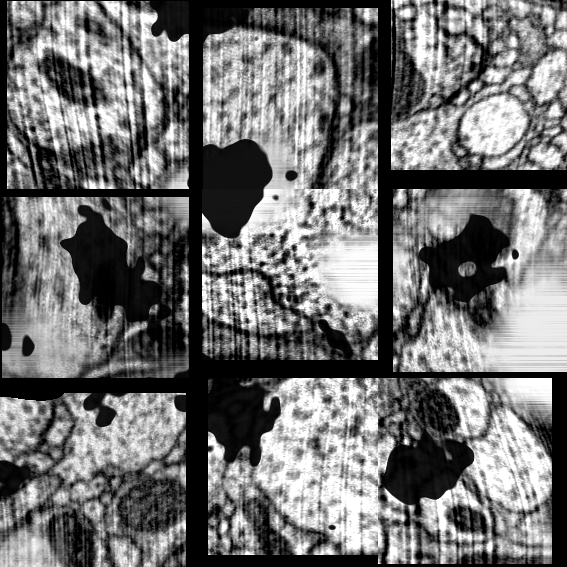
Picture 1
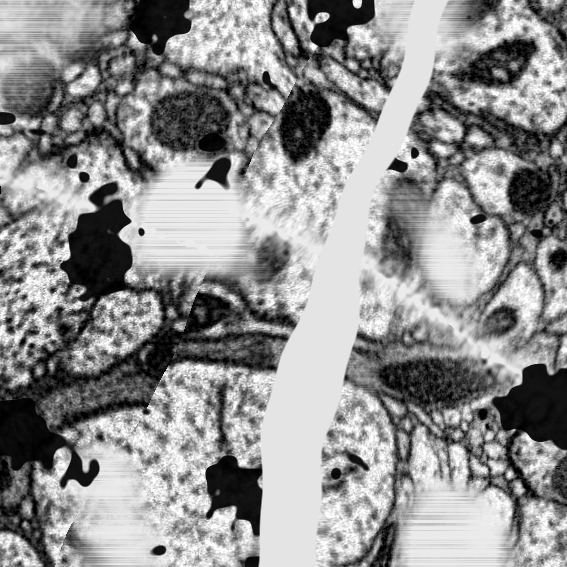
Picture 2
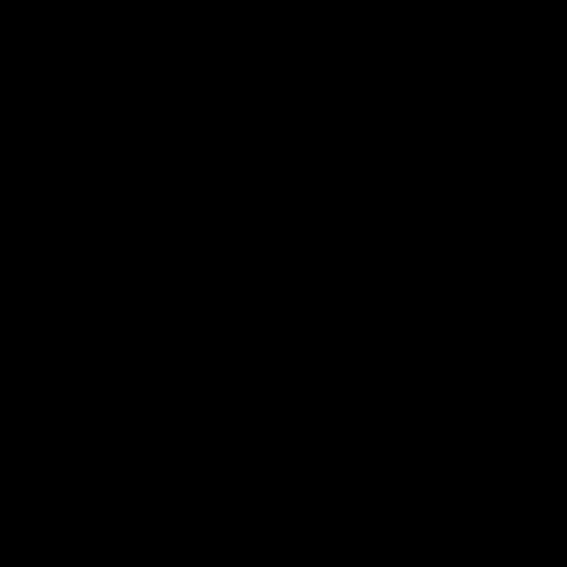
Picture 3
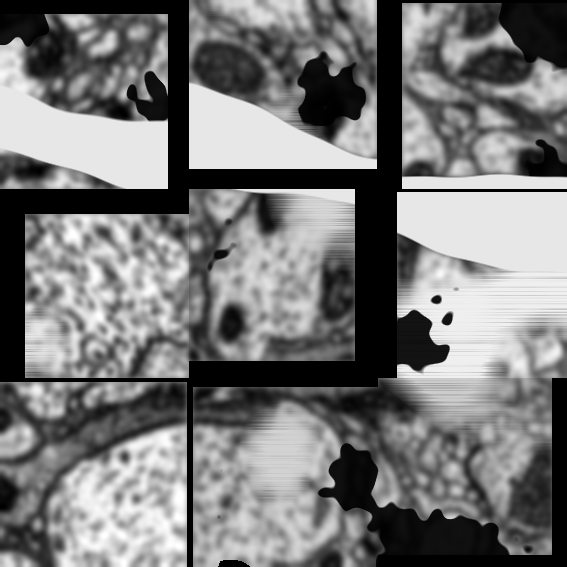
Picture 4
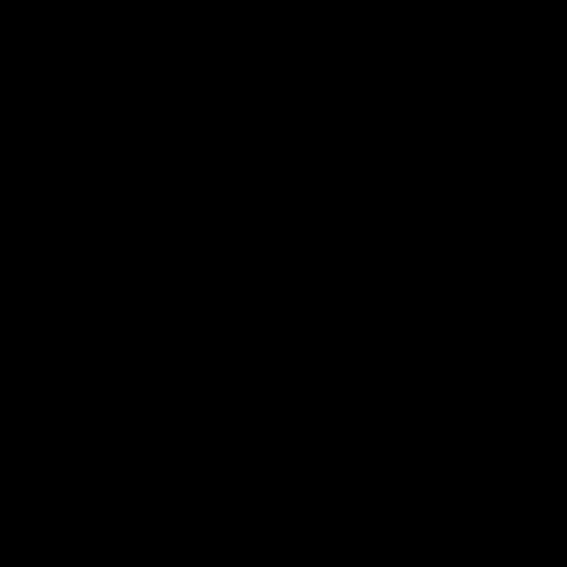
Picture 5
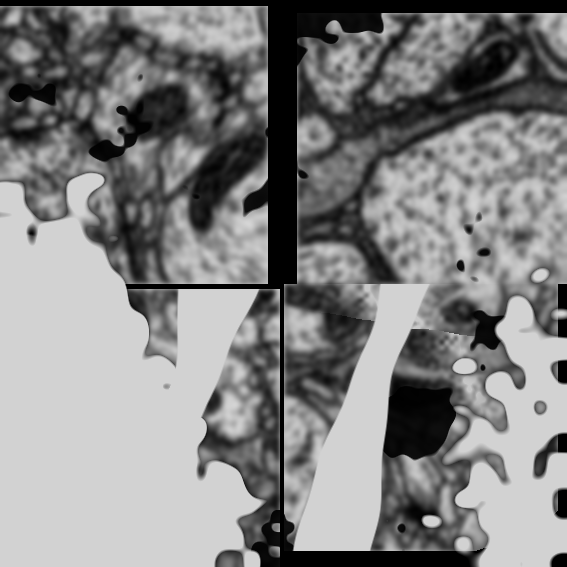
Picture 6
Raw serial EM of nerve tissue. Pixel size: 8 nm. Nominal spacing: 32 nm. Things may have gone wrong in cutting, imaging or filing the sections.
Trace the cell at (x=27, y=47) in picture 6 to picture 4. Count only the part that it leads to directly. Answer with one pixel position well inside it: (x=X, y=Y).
(x=73, y=18)

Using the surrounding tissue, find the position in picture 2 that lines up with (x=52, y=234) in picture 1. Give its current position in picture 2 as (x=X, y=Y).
(x=321, y=212)

